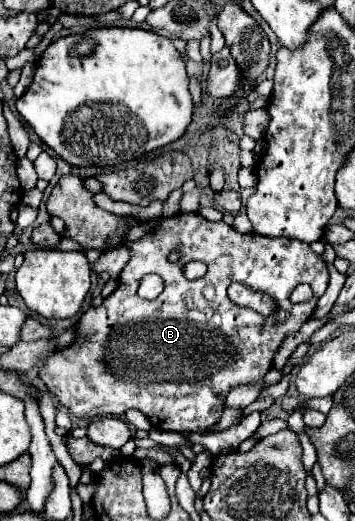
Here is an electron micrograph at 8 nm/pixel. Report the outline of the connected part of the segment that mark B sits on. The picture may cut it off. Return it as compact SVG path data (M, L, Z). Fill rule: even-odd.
M179 212L171 218L131 224L125 234L125 246L131 250L131 260L121 272L117 290L107 296L99 308L89 308L81 316L75 330L75 340L67 348L51 352L39 370L39 376L51 394L77 418L121 416L125 410L137 408L157 430L207 434L221 420L229 390L239 384L259 382L269 372L273 354L277 352L283 338L299 332L299 328L311 318L319 296L323 296L329 284L327 264L323 256L309 248L309 244L289 238L257 236L255 232L239 234L225 222L209 222L199 214ZM171 250L183 254L177 264L167 260ZM191 260L201 260L207 264L207 274L203 278L185 278L183 266ZM145 274L159 274L163 278L165 298L143 300L137 296L139 280ZM233 282L243 282L253 290L267 292L277 300L279 312L265 318L249 308L233 304L227 296L227 288ZM299 284L309 284L313 288L313 298L293 304L289 294Z

